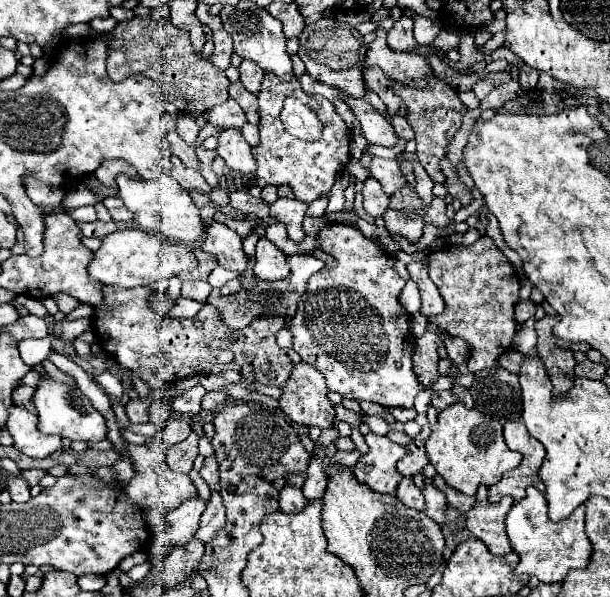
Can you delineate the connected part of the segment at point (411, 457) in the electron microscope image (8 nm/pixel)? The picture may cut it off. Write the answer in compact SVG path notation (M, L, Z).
M411 440L407 444L407 454L397 462L397 470L403 474L403 476L415 476L419 474L425 464L427 464L427 458L423 454L423 444L417 442L417 440Z

